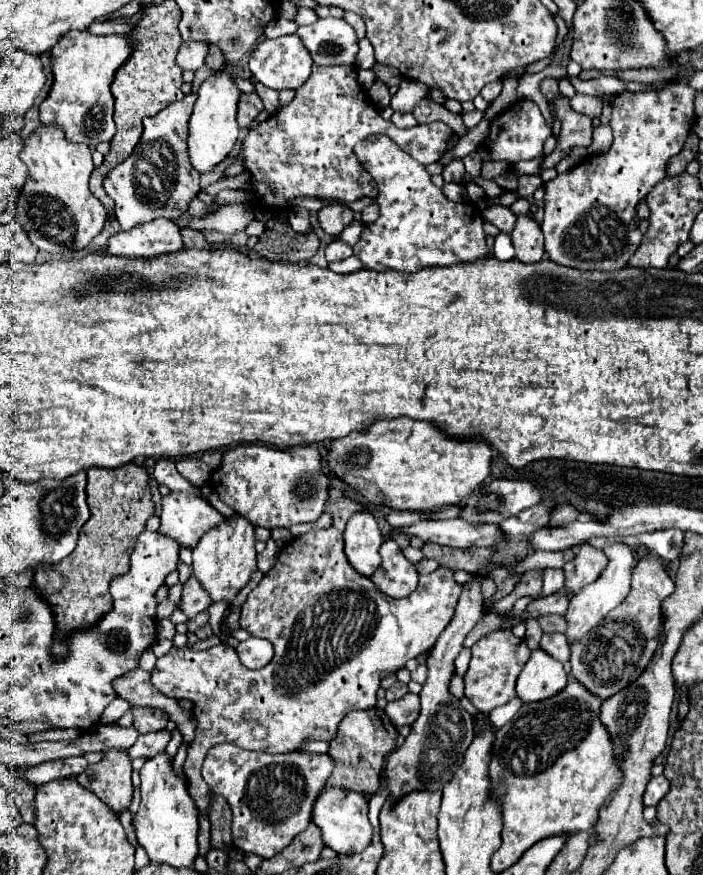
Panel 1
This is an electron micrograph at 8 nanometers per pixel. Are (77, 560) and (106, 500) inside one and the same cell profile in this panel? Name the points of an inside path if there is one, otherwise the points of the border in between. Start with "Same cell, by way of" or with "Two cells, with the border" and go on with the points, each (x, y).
Same cell, by way of (78, 557), (98, 523)

